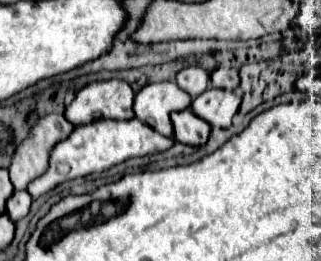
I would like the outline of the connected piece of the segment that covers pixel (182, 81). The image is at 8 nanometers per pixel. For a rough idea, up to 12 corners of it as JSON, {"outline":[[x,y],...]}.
{"outline":[[202,67],[178,71],[176,83],[190,97],[210,87],[210,75]]}

